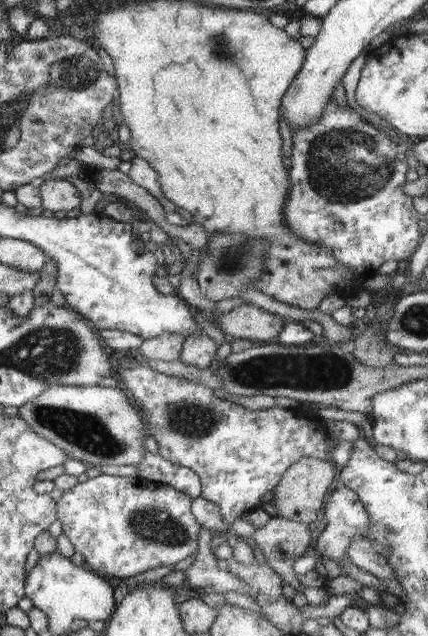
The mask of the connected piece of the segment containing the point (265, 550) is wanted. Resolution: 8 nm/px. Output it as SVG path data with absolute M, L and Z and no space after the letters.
M275 516L251 535L254 546L260 548L266 563L296 590L300 590L301 582L296 579L293 564L298 557L308 553L312 528L313 524Z

